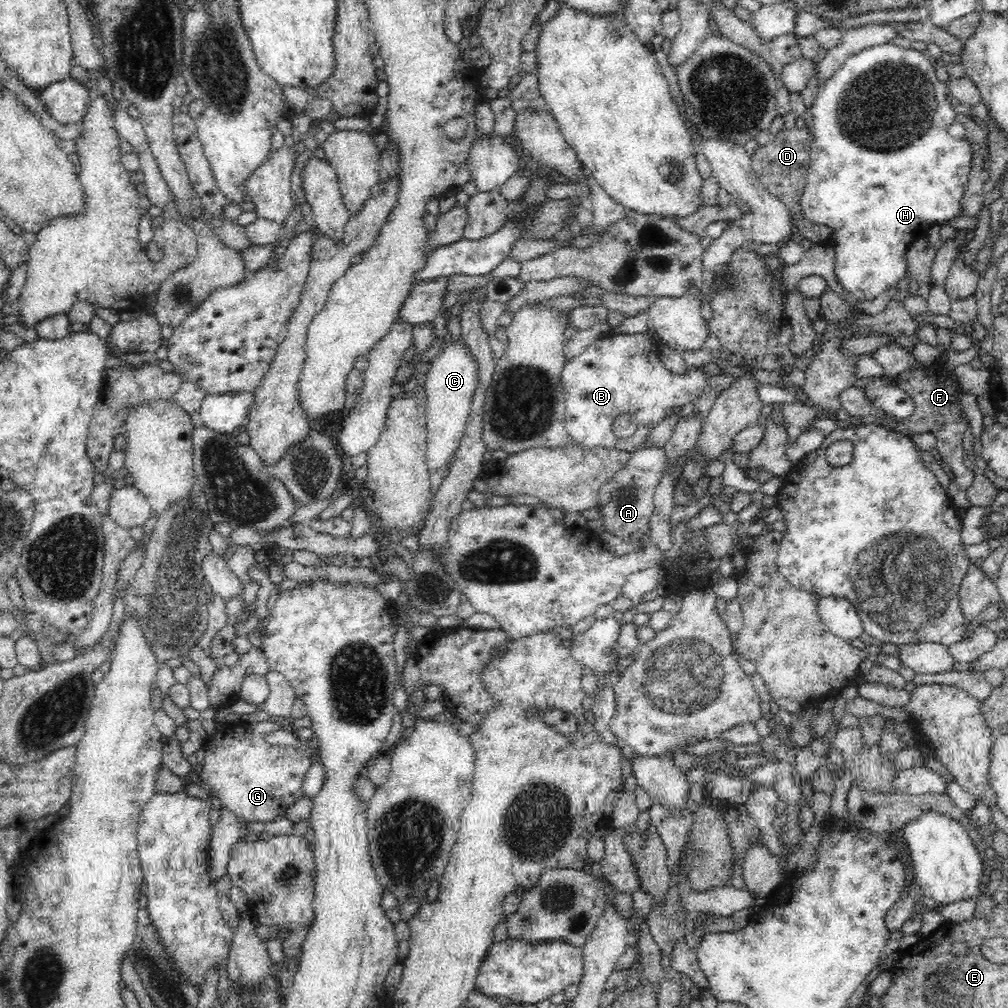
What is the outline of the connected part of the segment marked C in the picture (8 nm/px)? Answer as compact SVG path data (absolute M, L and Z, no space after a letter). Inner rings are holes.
M463 339L448 342L431 365L425 372L424 386L427 396L424 406L427 442L425 463L429 472L434 472L448 466L463 439L477 385L477 365L465 348Z

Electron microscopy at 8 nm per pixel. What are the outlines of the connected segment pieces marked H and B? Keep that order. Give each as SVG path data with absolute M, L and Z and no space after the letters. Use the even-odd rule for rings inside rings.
M892 43L870 46L850 55L844 64L820 86L814 104L810 107L813 116L813 135L811 142L811 166L807 174L807 183L801 194L802 214L813 225L827 226L834 232L835 248L835 276L847 292L850 292L858 301L872 301L890 288L896 287L898 282L907 276L908 267L906 254L908 247L918 238L925 237L928 230L934 225L946 225L952 218L963 215L963 196L967 190L971 174L972 156L974 149L968 140L956 139L947 131L949 124L956 120L956 110L948 102L946 92L949 92L947 83L940 81L934 71L934 61L923 51L904 49Z
M645 333L614 334L600 337L562 370L562 386L565 387L565 425L574 442L584 447L616 448L633 451L644 443L653 426L666 413L688 402L698 400L710 382L709 374L700 368L690 368L683 376L672 374L659 360L658 343ZM621 414L635 416L638 423L636 436L618 438L612 431L614 420Z

